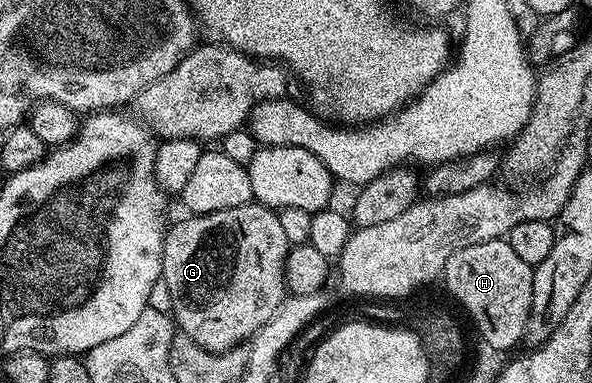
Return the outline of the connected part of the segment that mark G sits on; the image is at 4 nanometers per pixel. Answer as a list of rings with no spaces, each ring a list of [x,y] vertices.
[[[257,201],[236,205],[236,209],[220,209],[207,215],[190,215],[179,223],[169,224],[162,246],[162,277],[170,294],[169,314],[177,330],[205,351],[231,351],[245,344],[264,325],[276,305],[288,295],[286,289],[286,254],[292,244],[284,237],[278,211]]]

